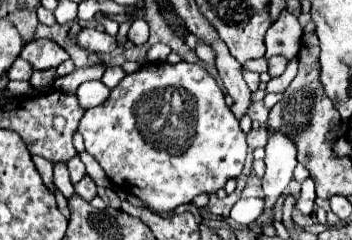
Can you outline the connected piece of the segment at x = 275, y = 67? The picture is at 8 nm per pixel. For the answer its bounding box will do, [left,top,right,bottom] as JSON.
[268,56,288,78]

